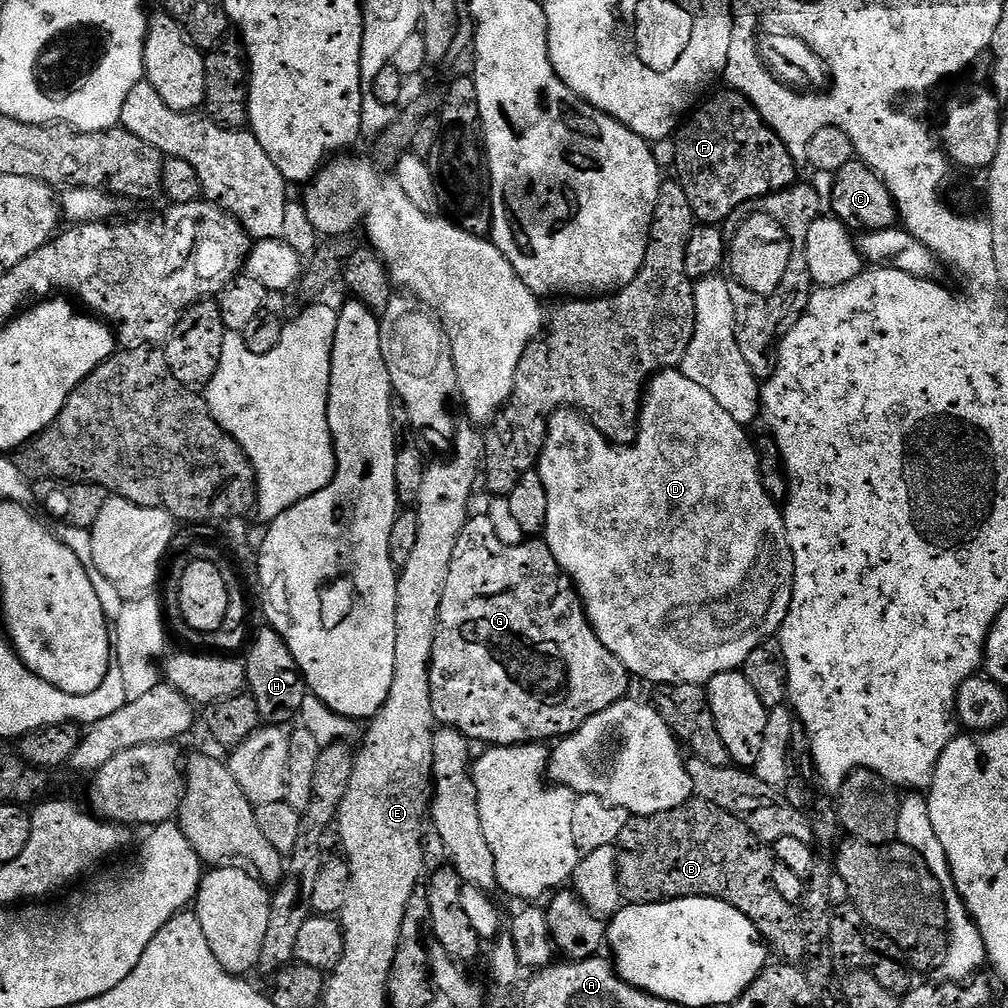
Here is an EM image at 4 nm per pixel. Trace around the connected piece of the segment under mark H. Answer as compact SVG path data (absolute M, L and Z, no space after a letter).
M271 626L263 627L257 630L248 648L246 688L258 706L261 721L268 726L284 726L287 720L301 715L306 695L304 673L294 662L294 654L290 654L290 646L286 646L283 638Z

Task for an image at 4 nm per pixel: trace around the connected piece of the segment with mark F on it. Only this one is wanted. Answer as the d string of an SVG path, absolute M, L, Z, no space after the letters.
M723 91L717 96L709 95L674 136L675 175L682 190L686 190L686 198L690 198L692 212L699 223L717 226L723 225L727 216L735 217L752 201L791 188L798 180L793 149L778 138L742 93Z

